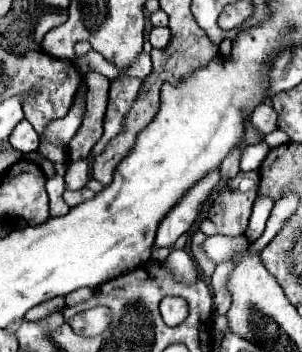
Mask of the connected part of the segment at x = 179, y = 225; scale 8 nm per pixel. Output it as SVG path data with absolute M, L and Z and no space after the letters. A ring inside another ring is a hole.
M215 168L185 192L185 196L159 222L155 246L171 246L181 234L191 230L191 226L197 220L207 196L219 184L219 178L221 178L219 168Z

